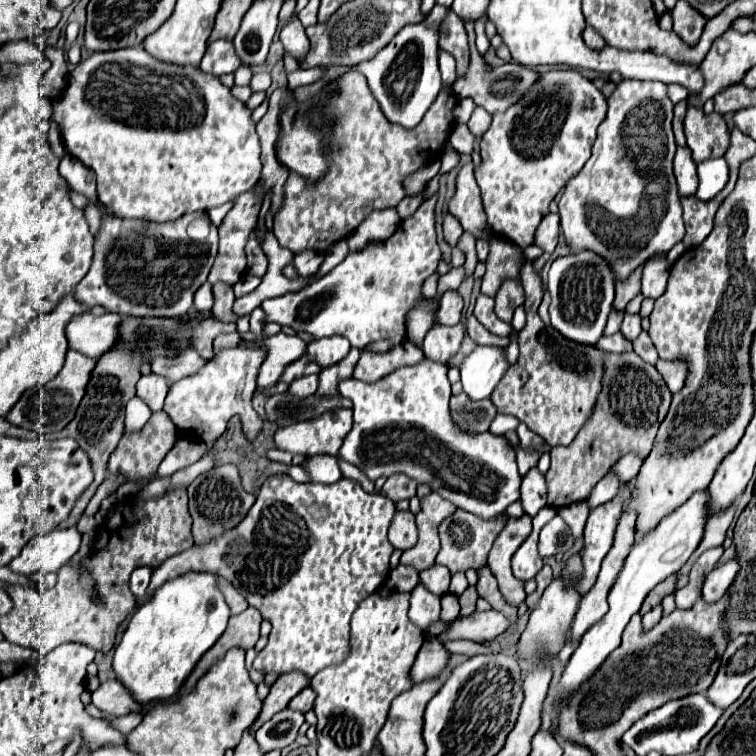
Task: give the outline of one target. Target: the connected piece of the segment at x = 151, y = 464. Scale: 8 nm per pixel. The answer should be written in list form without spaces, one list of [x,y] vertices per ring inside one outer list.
[[[164,411],[152,413],[150,421],[146,423],[146,427],[142,431],[138,431],[136,435],[124,435],[118,443],[118,447],[114,449],[114,453],[110,455],[108,461],[108,471],[110,473],[124,473],[130,481],[134,479],[144,479],[150,477],[152,473],[156,473],[160,461],[166,457],[166,453],[172,449],[172,445],[176,443],[176,427],[170,421],[170,417]]]

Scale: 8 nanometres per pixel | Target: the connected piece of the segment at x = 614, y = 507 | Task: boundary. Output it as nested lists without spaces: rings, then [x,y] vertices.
[[[628,483],[620,485],[614,499],[592,509],[590,517],[586,521],[584,555],[582,555],[584,557],[584,575],[580,581],[580,593],[582,595],[594,585],[594,579],[600,571],[600,563],[612,547],[614,531],[616,531],[616,525],[622,517],[622,505],[624,505],[626,497],[630,495],[630,487],[626,487],[626,485]]]

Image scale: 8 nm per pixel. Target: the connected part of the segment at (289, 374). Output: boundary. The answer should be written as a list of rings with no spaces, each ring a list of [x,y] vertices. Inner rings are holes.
[[[302,355],[300,359],[296,359],[296,361],[292,361],[284,367],[284,373],[282,373],[280,381],[282,383],[292,383],[298,377],[312,375],[312,373],[318,373],[318,371],[320,371],[318,363],[314,363],[314,359],[308,359],[308,355]]]

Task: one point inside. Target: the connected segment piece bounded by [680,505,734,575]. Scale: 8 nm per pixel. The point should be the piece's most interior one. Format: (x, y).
(715, 531)

